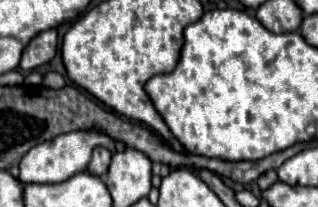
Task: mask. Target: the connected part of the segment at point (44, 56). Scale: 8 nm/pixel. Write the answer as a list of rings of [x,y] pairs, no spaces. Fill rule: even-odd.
[[[57,30],[41,32],[23,50],[21,68],[23,70],[33,70],[37,66],[43,66],[43,64],[51,62],[55,54],[57,54]]]

